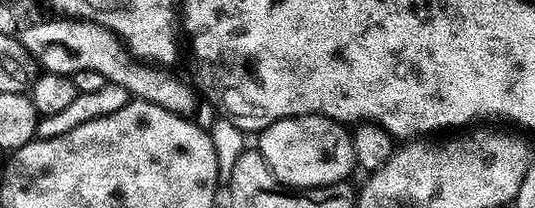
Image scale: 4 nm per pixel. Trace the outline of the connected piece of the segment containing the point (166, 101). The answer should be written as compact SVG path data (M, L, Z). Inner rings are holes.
M51 19L55 20L39 20L36 24L24 23L17 33L20 43L43 72L74 78L81 74L81 70L97 70L97 74L105 74L108 84L125 86L125 90L132 97L148 100L170 112L191 114L194 110L194 100L177 81L166 80L155 73L158 71L136 62L124 50L122 41L106 28L87 20Z

